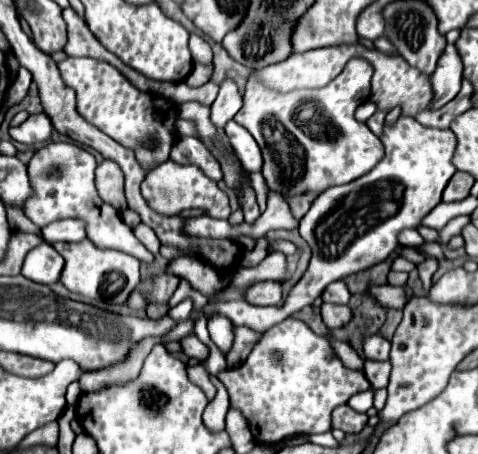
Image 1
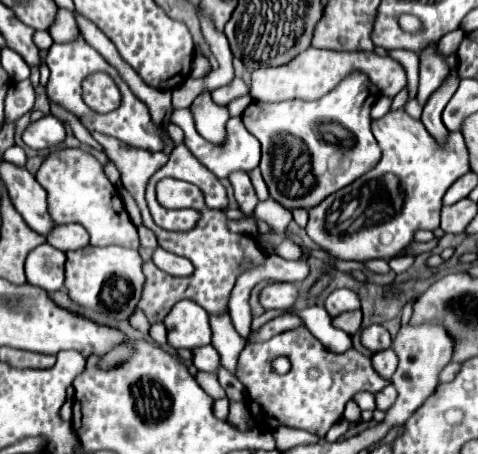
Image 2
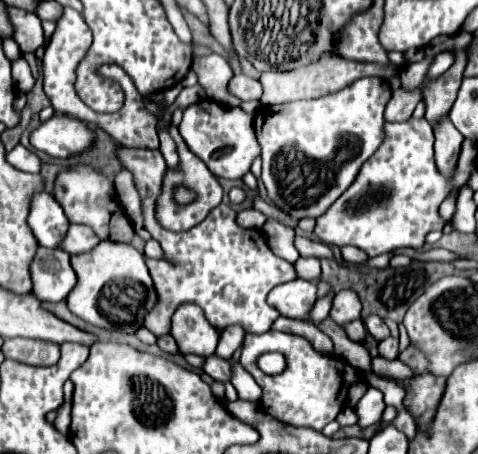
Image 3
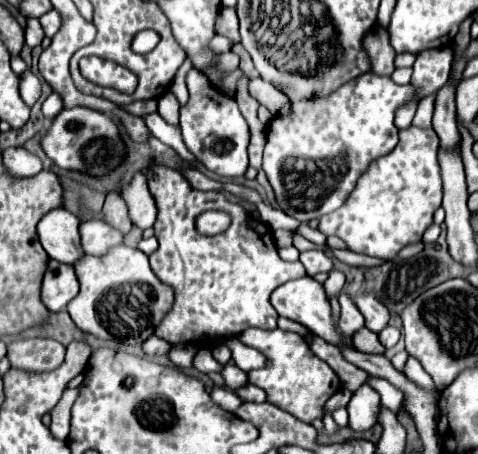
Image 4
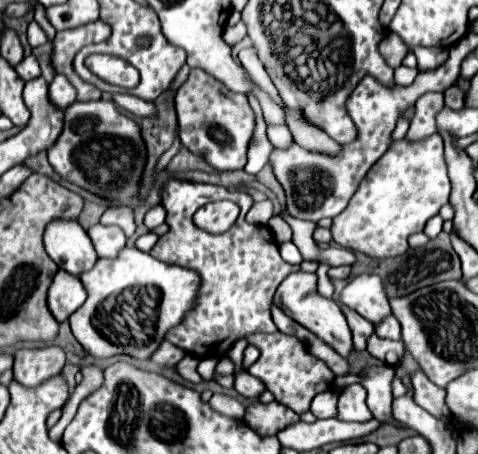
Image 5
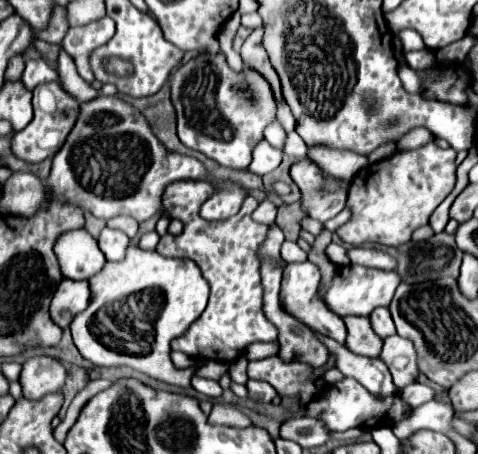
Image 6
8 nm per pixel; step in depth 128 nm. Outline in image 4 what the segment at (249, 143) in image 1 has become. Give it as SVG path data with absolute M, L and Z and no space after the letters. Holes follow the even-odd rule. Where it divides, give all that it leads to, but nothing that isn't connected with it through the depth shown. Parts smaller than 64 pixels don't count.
M194 68L186 76L190 98L180 108L180 130L182 140L186 148L196 156L198 162L202 162L208 170L216 172L218 176L242 176L248 168L248 124L244 116L238 110L238 104L234 98L222 94L218 88L210 84L204 72L196 72Z

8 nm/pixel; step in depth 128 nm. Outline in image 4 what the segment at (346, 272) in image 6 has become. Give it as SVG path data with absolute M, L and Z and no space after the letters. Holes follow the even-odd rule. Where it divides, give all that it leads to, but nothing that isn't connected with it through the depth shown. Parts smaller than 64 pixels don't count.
M364 292L352 300L358 306L358 310L362 312L362 316L366 318L366 328L370 328L372 332L378 334L388 324L390 310L374 296L374 292Z

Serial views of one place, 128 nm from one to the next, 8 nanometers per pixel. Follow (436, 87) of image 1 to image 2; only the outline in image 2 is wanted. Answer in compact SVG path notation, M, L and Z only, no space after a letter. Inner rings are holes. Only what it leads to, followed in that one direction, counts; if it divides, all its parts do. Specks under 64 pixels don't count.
M452 70L452 76L450 76L448 84L444 84L444 88L440 92L436 92L436 96L432 96L432 100L428 100L428 104L424 108L424 114L422 114L422 122L424 122L426 130L440 144L446 144L446 140L450 136L448 128L442 122L442 110L446 108L446 104L454 96L456 88L458 88L458 76L456 76L456 70Z

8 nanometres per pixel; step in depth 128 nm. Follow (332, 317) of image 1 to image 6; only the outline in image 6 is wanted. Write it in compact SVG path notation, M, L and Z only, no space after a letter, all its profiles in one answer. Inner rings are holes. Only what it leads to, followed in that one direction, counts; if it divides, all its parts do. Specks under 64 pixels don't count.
M396 334L384 338L380 360L384 360L384 364L390 368L390 374L398 390L416 382L416 376L420 370L416 364L416 350L410 340L400 338Z

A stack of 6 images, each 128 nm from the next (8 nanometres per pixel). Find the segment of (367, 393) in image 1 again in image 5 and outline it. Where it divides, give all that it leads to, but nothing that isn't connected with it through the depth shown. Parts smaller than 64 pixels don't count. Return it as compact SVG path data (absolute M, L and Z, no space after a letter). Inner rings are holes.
M350 384L340 392L336 418L359 423L368 422L372 418L372 412L366 406L366 390L362 384Z

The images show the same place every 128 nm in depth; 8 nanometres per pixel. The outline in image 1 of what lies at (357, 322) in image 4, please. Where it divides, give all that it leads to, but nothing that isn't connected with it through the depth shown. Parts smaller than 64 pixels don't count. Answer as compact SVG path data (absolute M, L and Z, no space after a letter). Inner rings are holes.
M338 280L336 284L330 284L324 290L322 302L328 302L328 304L348 304L350 302L350 292L348 292L346 284L342 280Z

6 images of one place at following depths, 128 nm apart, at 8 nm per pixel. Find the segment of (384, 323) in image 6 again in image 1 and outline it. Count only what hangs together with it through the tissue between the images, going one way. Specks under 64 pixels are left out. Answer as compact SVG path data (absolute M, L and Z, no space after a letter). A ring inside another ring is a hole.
M366 360L364 362L364 374L368 376L372 388L386 388L388 386L388 378L390 378L390 370L392 370L392 364L390 360L384 360L384 362L376 362L376 360Z

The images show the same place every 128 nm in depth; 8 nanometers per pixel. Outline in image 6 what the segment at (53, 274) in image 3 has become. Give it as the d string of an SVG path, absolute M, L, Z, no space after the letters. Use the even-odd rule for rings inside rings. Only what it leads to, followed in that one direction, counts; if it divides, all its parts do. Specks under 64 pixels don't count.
M62 280L62 284L56 288L56 296L50 304L52 320L60 328L68 328L76 314L84 312L90 304L90 288L88 282L74 282L74 280Z

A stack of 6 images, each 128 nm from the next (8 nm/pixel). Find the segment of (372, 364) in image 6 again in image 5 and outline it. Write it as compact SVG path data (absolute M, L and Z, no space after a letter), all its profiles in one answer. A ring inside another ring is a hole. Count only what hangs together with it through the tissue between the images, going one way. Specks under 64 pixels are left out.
M366 366L362 372L362 386L368 392L368 408L372 410L374 418L382 422L392 420L392 380L394 368L390 366Z

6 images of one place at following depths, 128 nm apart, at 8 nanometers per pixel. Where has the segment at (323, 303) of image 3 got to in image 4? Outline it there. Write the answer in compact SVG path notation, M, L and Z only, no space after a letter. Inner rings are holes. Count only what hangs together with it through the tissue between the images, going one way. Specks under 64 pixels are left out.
M332 270L332 272L328 274L326 282L324 282L324 288L326 288L326 294L328 294L328 298L332 298L332 296L340 294L342 286L344 286L344 274L342 274L340 270Z

